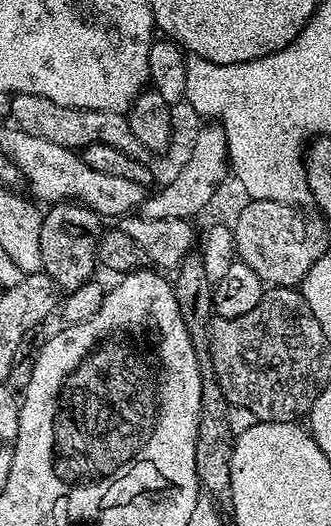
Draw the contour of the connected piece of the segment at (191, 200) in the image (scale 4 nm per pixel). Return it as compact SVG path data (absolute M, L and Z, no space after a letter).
M202 125L194 144L190 147L190 160L182 167L182 172L163 191L151 194L140 208L144 219L188 219L193 220L197 211L202 211L214 199L218 186L225 181L230 171L230 154L226 144L226 130L221 125Z

